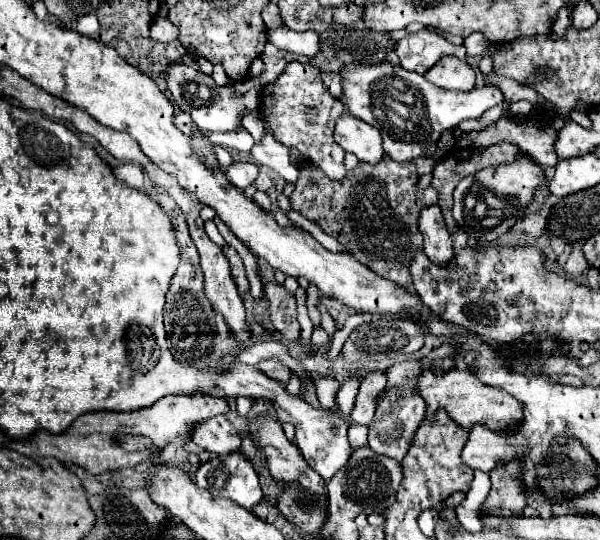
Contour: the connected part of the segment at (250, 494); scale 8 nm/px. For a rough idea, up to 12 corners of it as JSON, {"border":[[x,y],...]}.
{"border":[[243,453],[205,461],[195,483],[249,511],[263,499]]}

